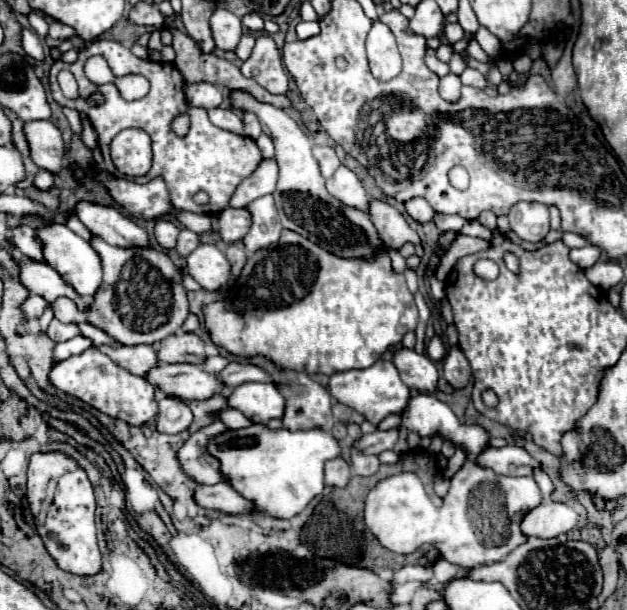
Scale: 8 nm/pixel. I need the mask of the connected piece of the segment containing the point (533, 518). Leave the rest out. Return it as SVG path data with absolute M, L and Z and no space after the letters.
M545 501L529 511L521 523L521 529L529 537L551 539L561 533L569 533L579 523L579 515L565 503Z

